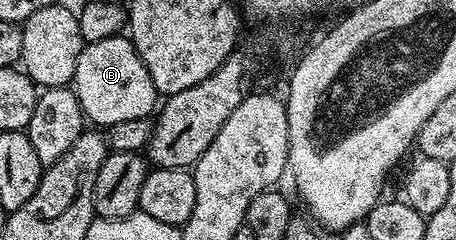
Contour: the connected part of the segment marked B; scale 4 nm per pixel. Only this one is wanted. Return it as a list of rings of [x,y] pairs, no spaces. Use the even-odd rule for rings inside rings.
[[[125,34],[83,46],[72,80],[72,90],[80,101],[82,114],[91,124],[99,123],[94,125],[102,129],[117,122],[149,120],[155,114],[160,99],[144,61]]]

